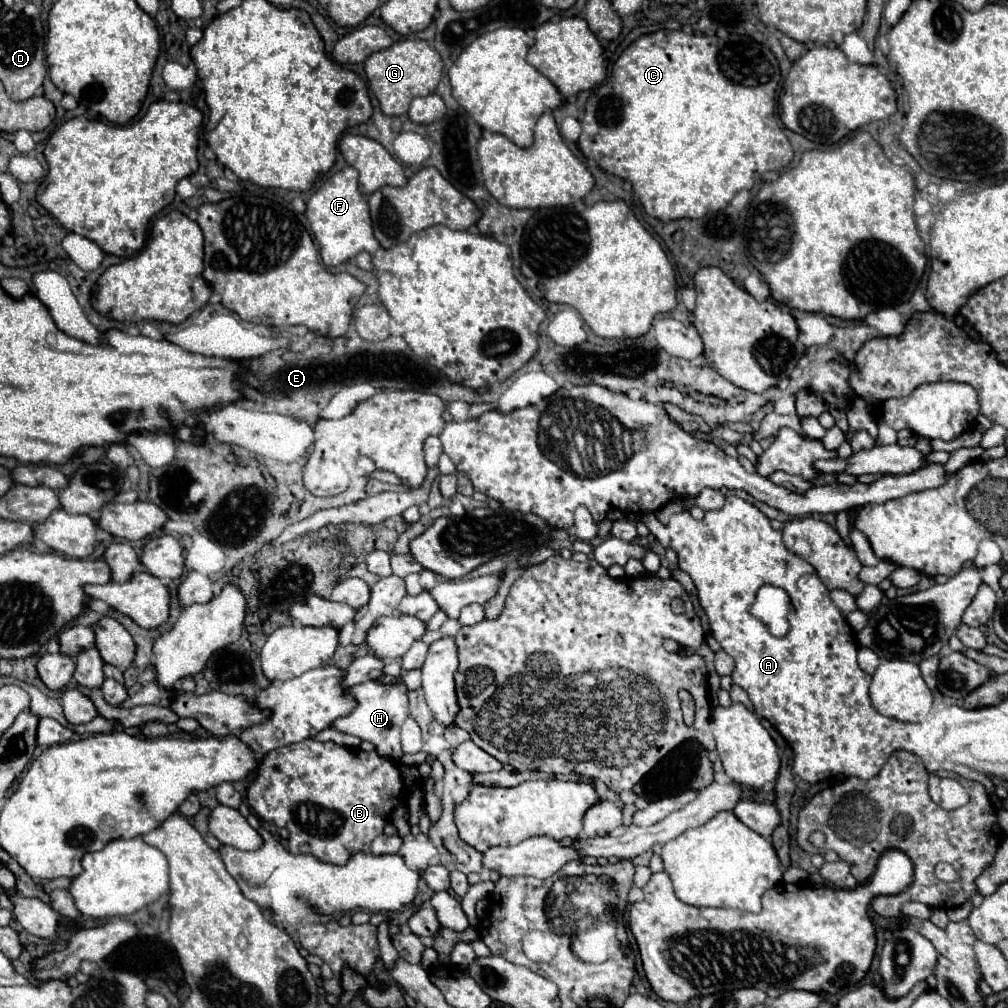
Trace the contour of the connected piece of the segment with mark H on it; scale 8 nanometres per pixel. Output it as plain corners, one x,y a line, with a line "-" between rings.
371,680
365,684
357,684
351,688
353,696
357,696
359,706
345,718
335,720
333,728
345,734
359,736
361,740
373,742
377,746
377,754
385,756
387,760
399,762
403,752
401,752
401,742
399,742
399,730
405,718
409,716
409,698
407,698
407,686
401,682
395,684
383,684
379,680

